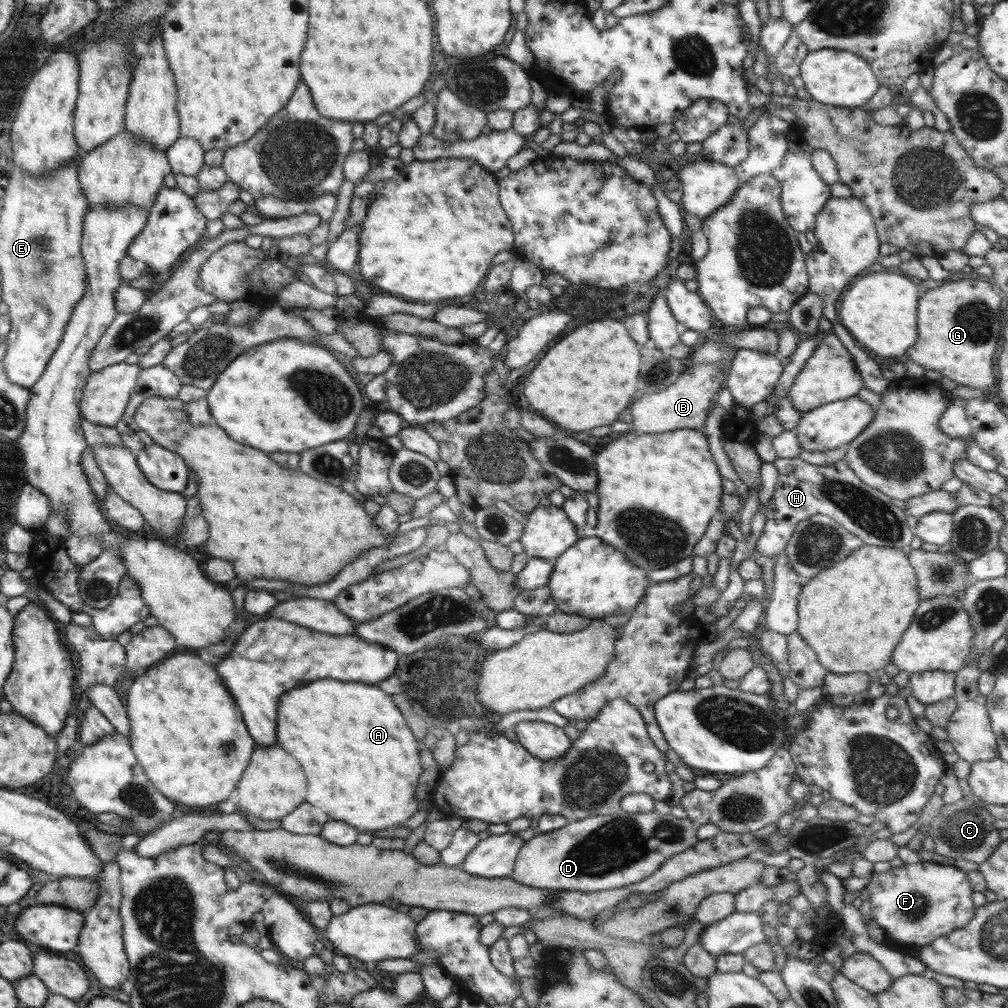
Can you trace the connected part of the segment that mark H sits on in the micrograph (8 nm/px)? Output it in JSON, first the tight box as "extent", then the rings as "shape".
{"extent":[753,458,915,558],"shape":[[[777,458],[773,462],[774,467],[780,474],[778,483],[774,487],[774,494],[766,504],[766,522],[764,532],[758,542],[753,556],[766,556],[772,558],[785,552],[786,546],[800,521],[810,518],[816,514],[825,514],[831,516],[836,522],[844,526],[851,534],[857,534],[865,544],[869,546],[891,547],[900,550],[902,553],[911,552],[910,545],[915,535],[908,527],[904,510],[892,503],[892,500],[886,493],[876,490],[863,484],[860,478],[846,465],[844,460],[836,462],[829,466],[819,466],[810,464],[800,458]]]}

